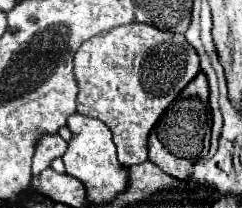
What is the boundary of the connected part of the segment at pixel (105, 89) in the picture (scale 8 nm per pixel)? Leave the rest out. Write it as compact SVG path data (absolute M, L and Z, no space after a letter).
M126 24L116 30L110 30L108 34L98 34L96 38L84 42L78 52L74 54L74 74L78 78L78 112L82 116L98 118L104 122L112 134L114 144L118 148L118 162L126 168L134 164L142 164L148 160L148 136L162 112L168 108L168 104L180 94L180 90L198 74L200 60L194 50L194 46L188 44L188 40L182 34L172 34L158 30L148 24Z

